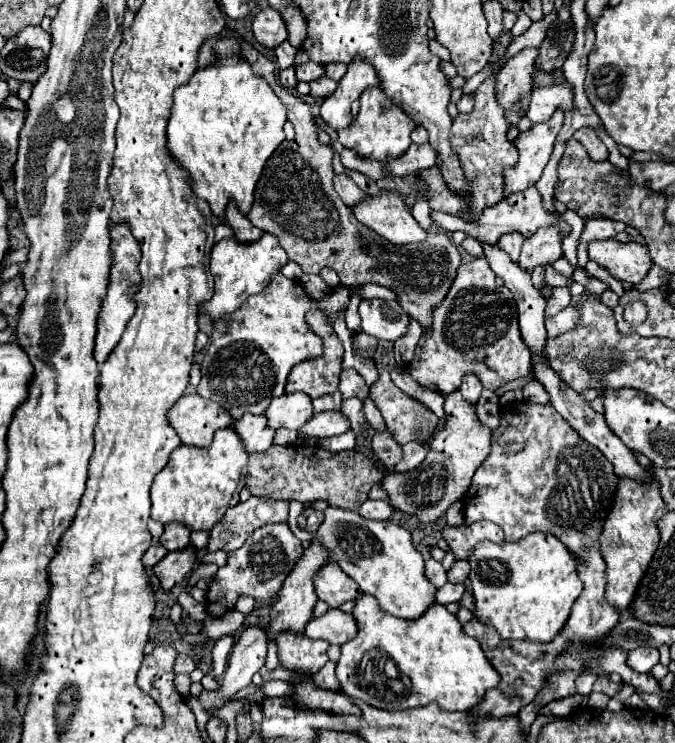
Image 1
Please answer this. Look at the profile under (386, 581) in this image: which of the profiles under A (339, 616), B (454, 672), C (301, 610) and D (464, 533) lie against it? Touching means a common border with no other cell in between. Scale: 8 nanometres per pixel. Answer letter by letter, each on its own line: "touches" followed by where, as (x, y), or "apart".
A: apart
B: touches (392, 614)
C: touches (323, 546)
D: apart

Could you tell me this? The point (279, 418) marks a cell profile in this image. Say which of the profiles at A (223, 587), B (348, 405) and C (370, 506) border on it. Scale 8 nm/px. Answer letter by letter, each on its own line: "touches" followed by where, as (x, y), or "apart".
A: apart
B: apart
C: apart

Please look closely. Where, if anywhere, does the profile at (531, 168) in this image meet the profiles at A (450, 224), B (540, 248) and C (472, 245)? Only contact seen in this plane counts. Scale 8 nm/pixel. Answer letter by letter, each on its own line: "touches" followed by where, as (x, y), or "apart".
A: touches (519, 191)
B: apart
C: apart

